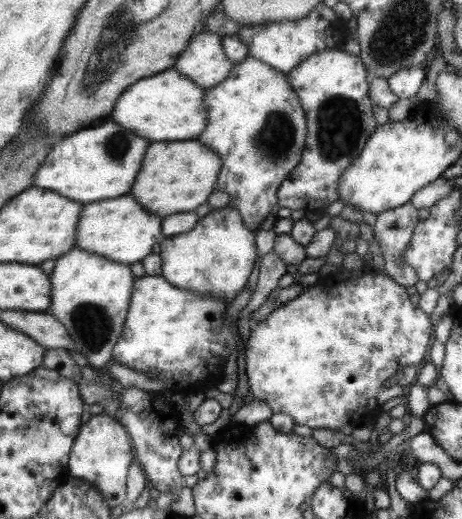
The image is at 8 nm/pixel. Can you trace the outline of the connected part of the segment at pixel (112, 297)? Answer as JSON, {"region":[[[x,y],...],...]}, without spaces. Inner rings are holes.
{"region":[[[75,246],[55,260],[51,275],[51,309],[46,313],[65,325],[76,344],[74,350],[87,359],[92,369],[103,367],[111,359],[113,346],[127,321],[136,281],[129,264],[117,263]]]}

